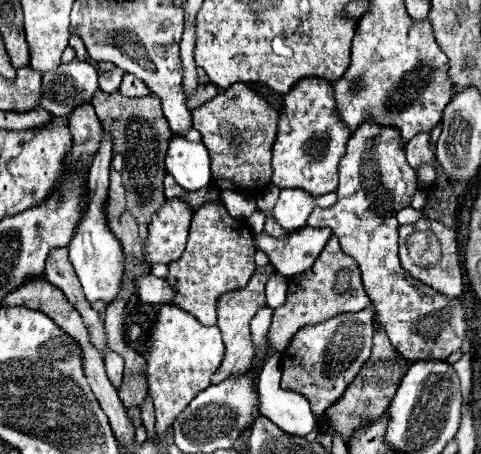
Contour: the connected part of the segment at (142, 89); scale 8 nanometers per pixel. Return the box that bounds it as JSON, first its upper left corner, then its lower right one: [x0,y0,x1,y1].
[121,74,151,96]

